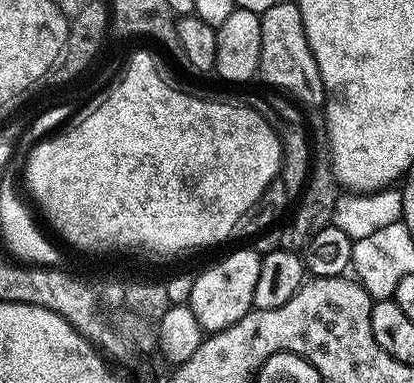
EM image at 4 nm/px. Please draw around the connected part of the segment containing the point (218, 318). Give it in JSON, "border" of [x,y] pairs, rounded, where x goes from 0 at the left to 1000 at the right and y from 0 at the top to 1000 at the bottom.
{"border":[[[611,650],[565,655],[558,666],[541,668],[529,687],[512,689],[500,708],[469,718],[454,799],[464,807],[473,838],[483,838],[490,867],[514,869],[551,859],[606,812],[630,689],[628,668]]]}

